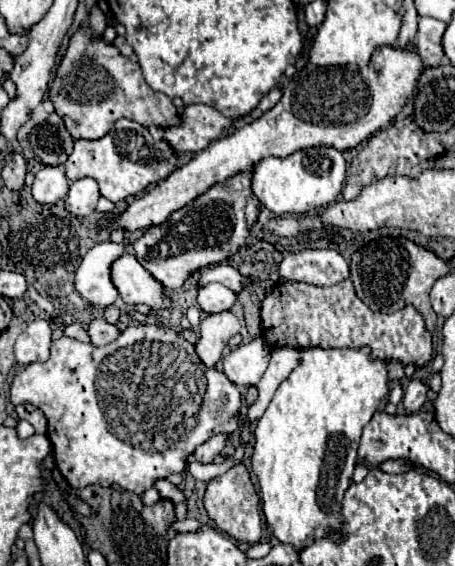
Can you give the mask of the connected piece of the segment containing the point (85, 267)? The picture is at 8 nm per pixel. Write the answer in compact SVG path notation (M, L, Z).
M127 240L123 244L101 242L85 254L75 274L75 290L83 296L83 300L91 308L105 310L111 304L115 304L117 292L109 278L109 266L111 260L119 258L125 250L127 250Z

